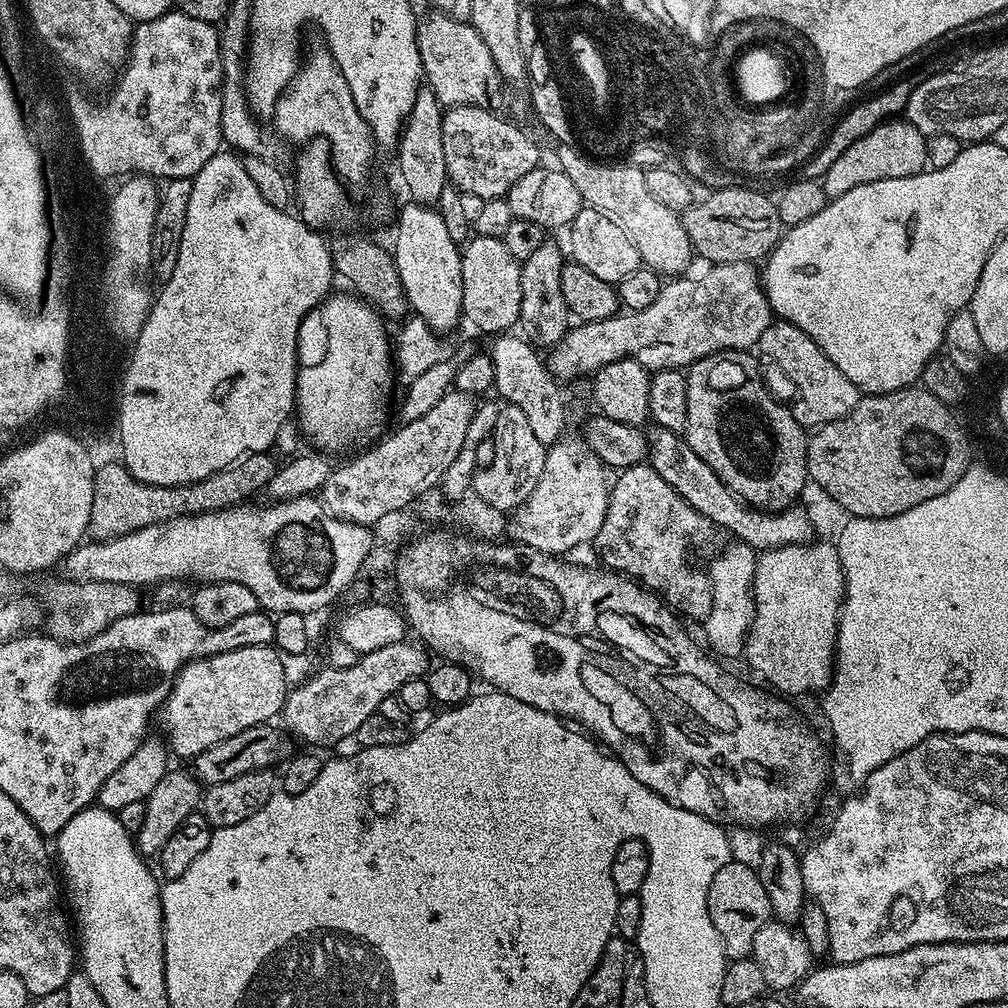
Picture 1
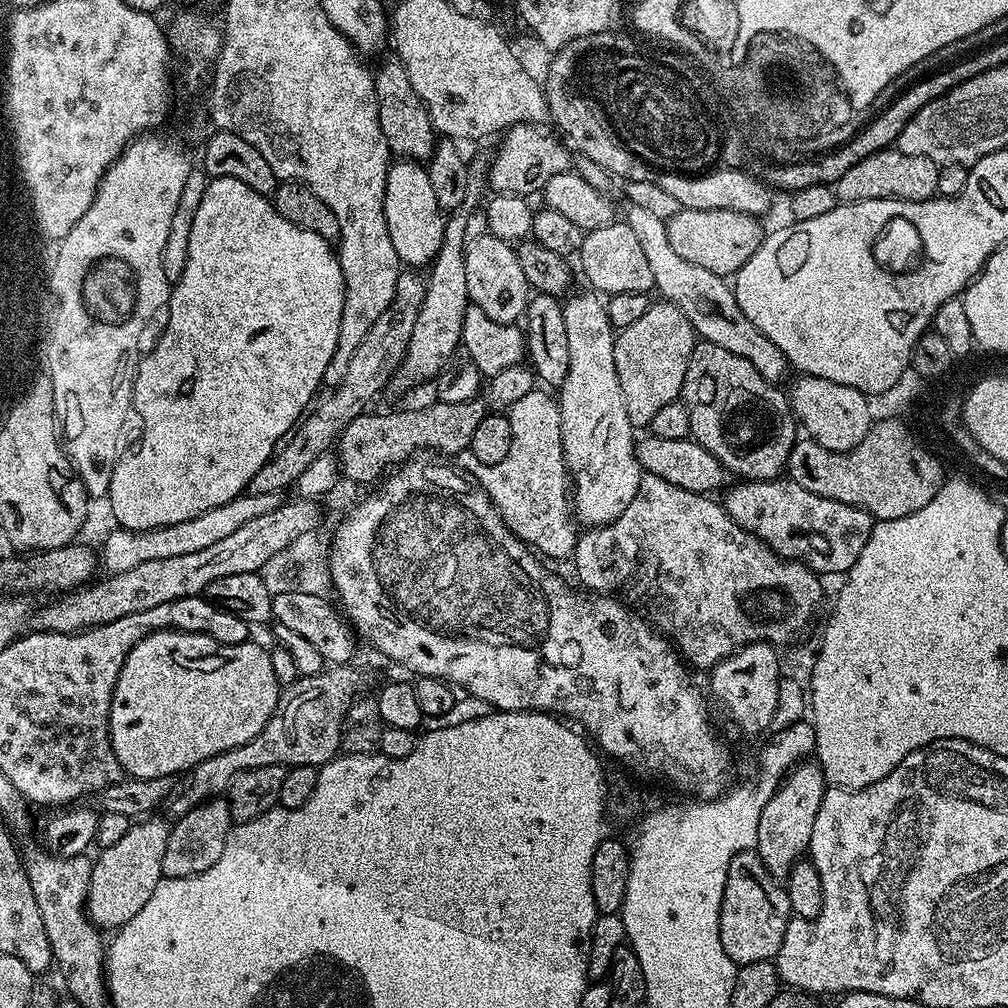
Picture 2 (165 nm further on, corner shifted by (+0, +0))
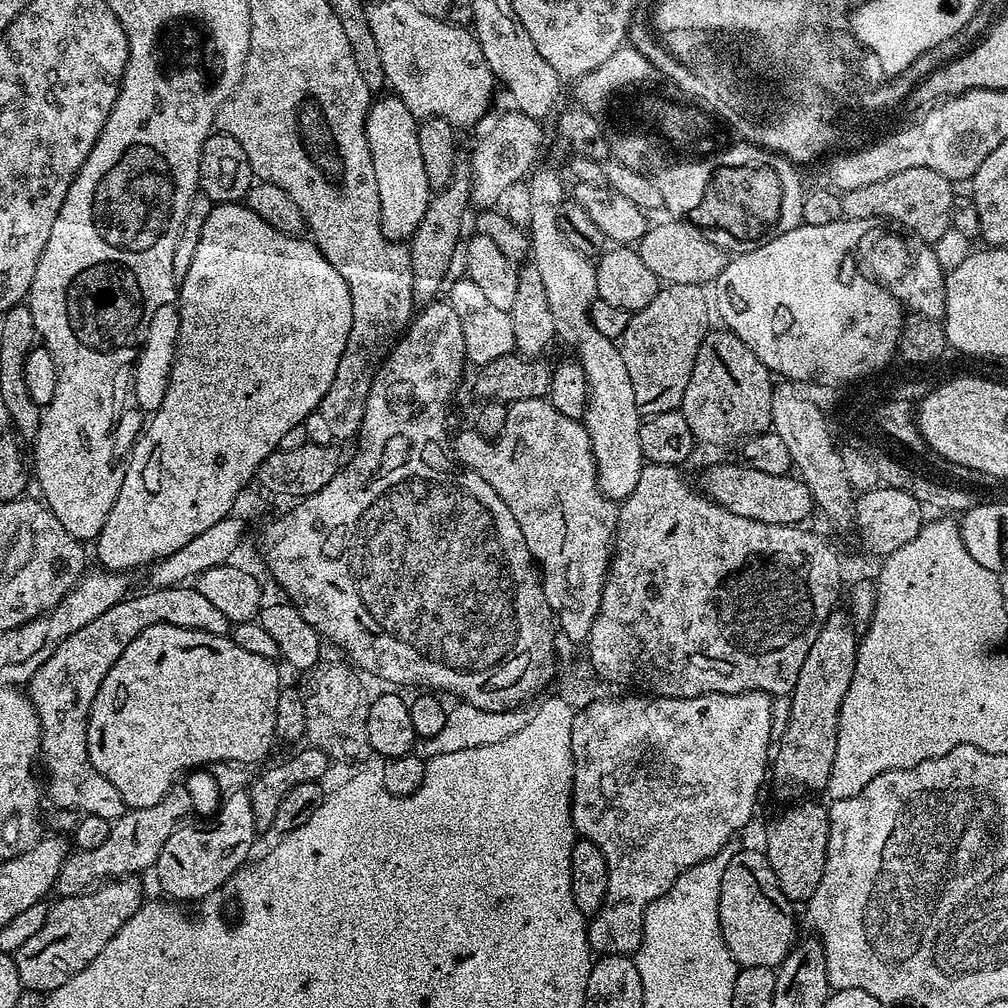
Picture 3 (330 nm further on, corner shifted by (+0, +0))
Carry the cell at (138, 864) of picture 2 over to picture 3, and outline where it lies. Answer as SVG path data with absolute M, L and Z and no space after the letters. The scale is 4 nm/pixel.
M121 876L105 880L99 886L80 893L79 896L61 896L48 909L46 923L42 930L29 938L14 953L18 966L18 978L25 989L39 994L50 994L62 986L74 974L86 970L98 954L126 926L134 913L145 903L146 897L140 889L136 876Z

